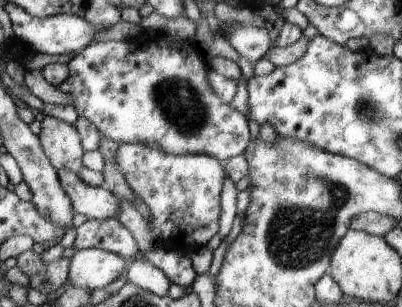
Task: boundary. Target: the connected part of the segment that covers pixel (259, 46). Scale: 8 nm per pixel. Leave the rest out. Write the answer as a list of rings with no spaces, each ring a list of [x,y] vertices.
[[[235,21],[232,30],[225,35],[231,46],[249,62],[257,63],[273,47],[271,37],[263,29]]]

